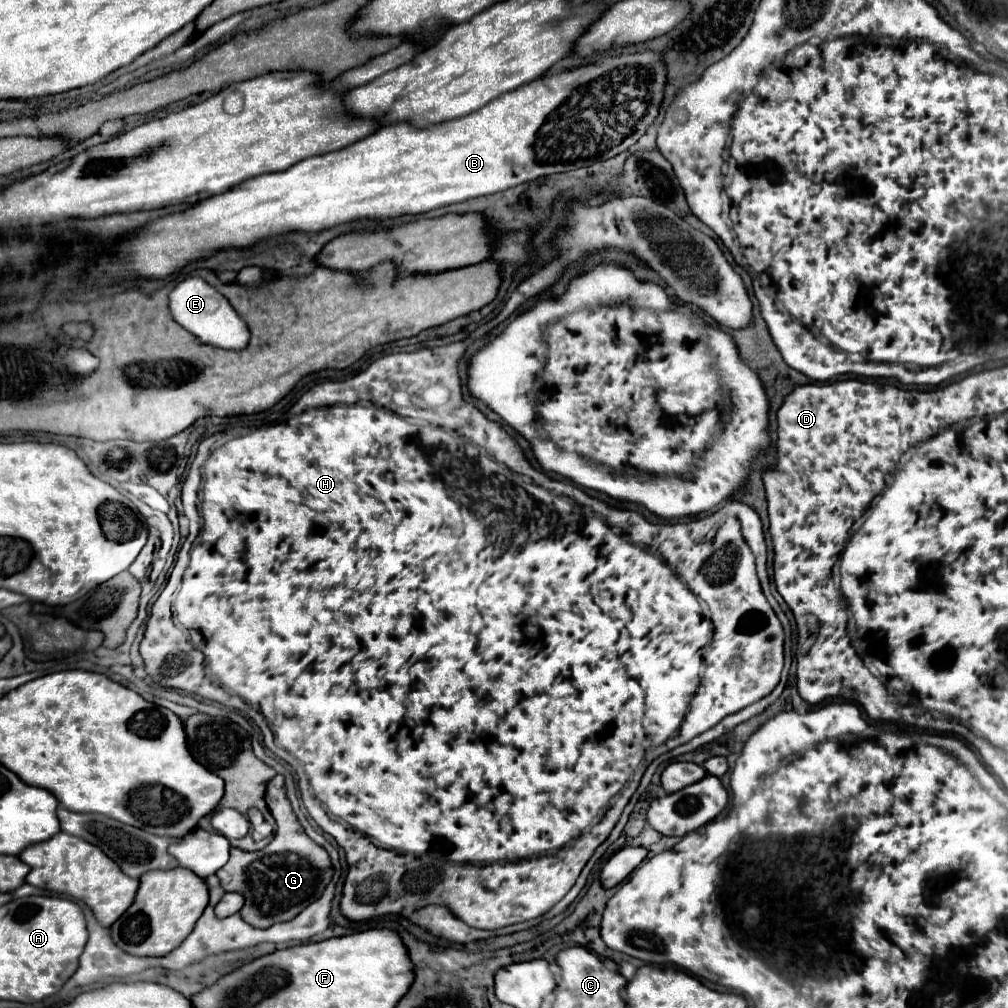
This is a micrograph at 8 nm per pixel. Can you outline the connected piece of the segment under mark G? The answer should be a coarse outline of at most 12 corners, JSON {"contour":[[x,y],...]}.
{"contour":[[282,775],[266,801],[278,827],[254,853],[230,849],[216,873],[246,923],[294,919],[332,879]]}

